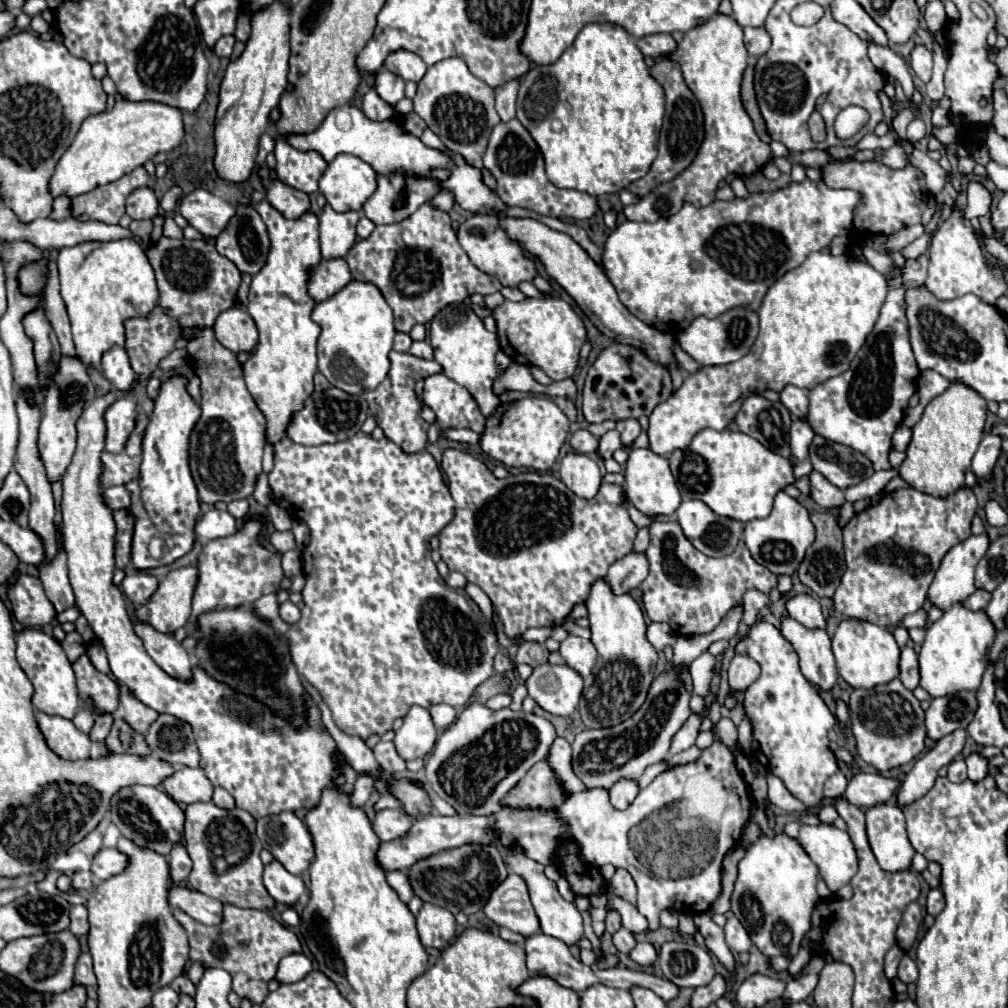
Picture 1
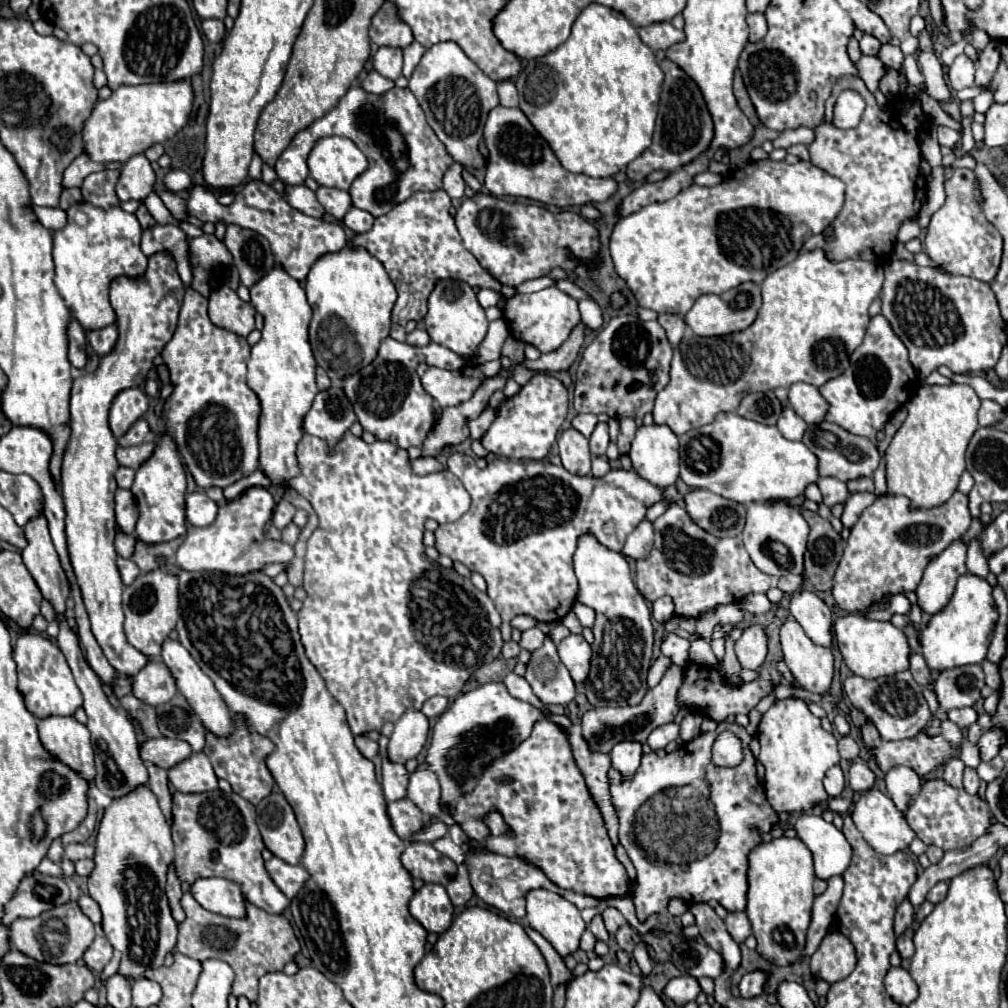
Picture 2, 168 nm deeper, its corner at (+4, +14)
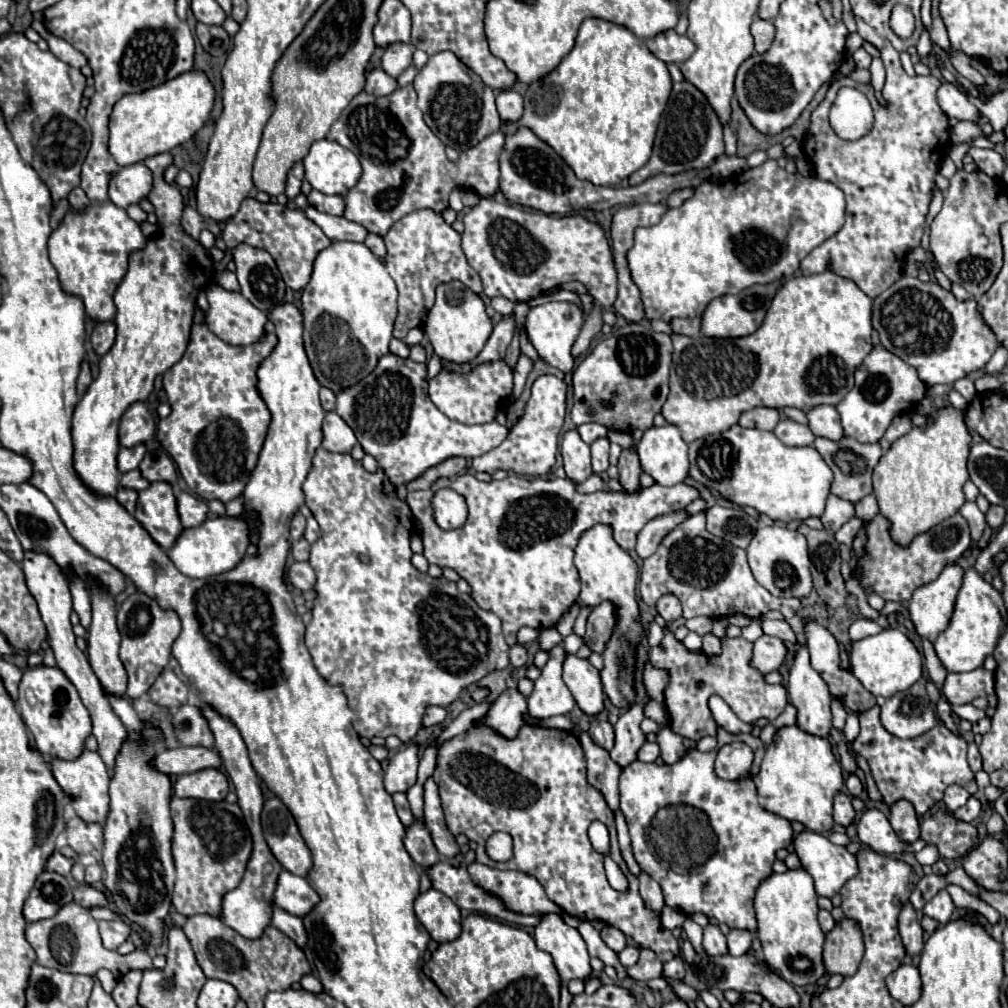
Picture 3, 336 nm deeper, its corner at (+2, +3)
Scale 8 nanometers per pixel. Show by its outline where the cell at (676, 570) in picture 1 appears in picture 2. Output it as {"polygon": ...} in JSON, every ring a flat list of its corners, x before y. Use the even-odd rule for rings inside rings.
{"polygon":[[668,504,668,510,660,518,654,520,654,548,652,548,650,556,636,562,636,586,648,602,656,602,658,598,668,596,668,598,672,598,674,614,688,616,688,618,698,618,704,612,714,610,716,606,732,604,732,602,742,600,748,592,766,594,768,588,776,586,782,592,794,594,802,586,802,576,800,574,772,576,772,574,762,572,760,568,754,566,754,562,746,554,740,538,714,538,712,534,706,534,702,528,698,528,682,506]]}

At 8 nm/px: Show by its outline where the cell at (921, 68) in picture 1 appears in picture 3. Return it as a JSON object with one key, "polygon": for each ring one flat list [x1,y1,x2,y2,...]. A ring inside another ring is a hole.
{"polygon":[[942,83,942,87,938,89,938,103,940,103,942,111,948,117,954,117,958,121,980,123,980,119,982,119,980,109,968,99,968,95,964,95,962,91,958,91,950,83]]}

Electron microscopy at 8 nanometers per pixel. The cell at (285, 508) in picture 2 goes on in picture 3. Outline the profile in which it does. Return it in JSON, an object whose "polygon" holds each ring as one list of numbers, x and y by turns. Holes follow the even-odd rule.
{"polygon":[[296,513,290,525,290,541,298,541,304,535,306,529,306,517,302,513]]}

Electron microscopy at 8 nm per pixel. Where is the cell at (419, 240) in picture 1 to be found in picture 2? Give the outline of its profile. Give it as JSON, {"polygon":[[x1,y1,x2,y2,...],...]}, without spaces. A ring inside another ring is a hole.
{"polygon":[[442,188,412,194,388,214,378,216,368,232,356,234,348,242,348,246,364,248,378,258,384,264,390,280,396,284,398,300,392,310,394,324,406,326,408,320,422,320,426,316,426,300,440,280,454,278,470,284,472,288,490,288,500,292,500,282,480,266,472,252,462,246,454,218,448,212,450,206,450,196]]}

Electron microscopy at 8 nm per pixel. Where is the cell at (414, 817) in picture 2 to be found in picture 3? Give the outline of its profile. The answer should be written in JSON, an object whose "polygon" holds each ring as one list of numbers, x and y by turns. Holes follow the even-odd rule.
{"polygon":[[414,821,412,829,406,829,406,839,404,845,410,853,410,857,420,865,420,867,432,867,440,861,440,853,432,843,430,831,422,827,418,821]]}

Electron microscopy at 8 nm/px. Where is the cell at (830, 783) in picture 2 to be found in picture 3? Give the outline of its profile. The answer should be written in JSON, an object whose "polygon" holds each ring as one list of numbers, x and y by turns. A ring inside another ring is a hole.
{"polygon":[[838,793,834,799,834,821,842,827,848,827,852,825,854,817,856,817,856,811,850,803,850,797,846,797,844,793]]}

